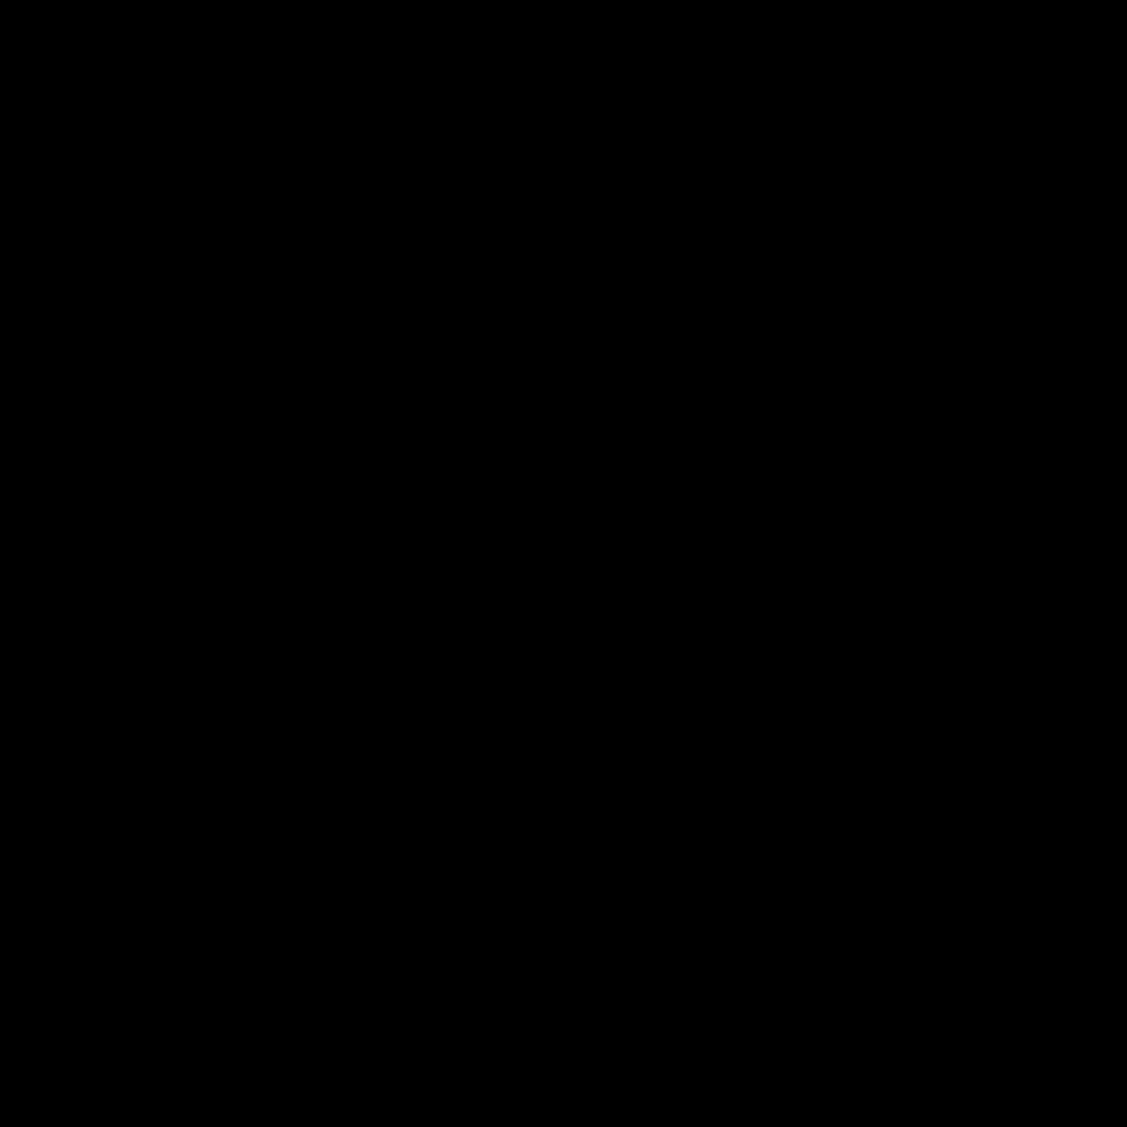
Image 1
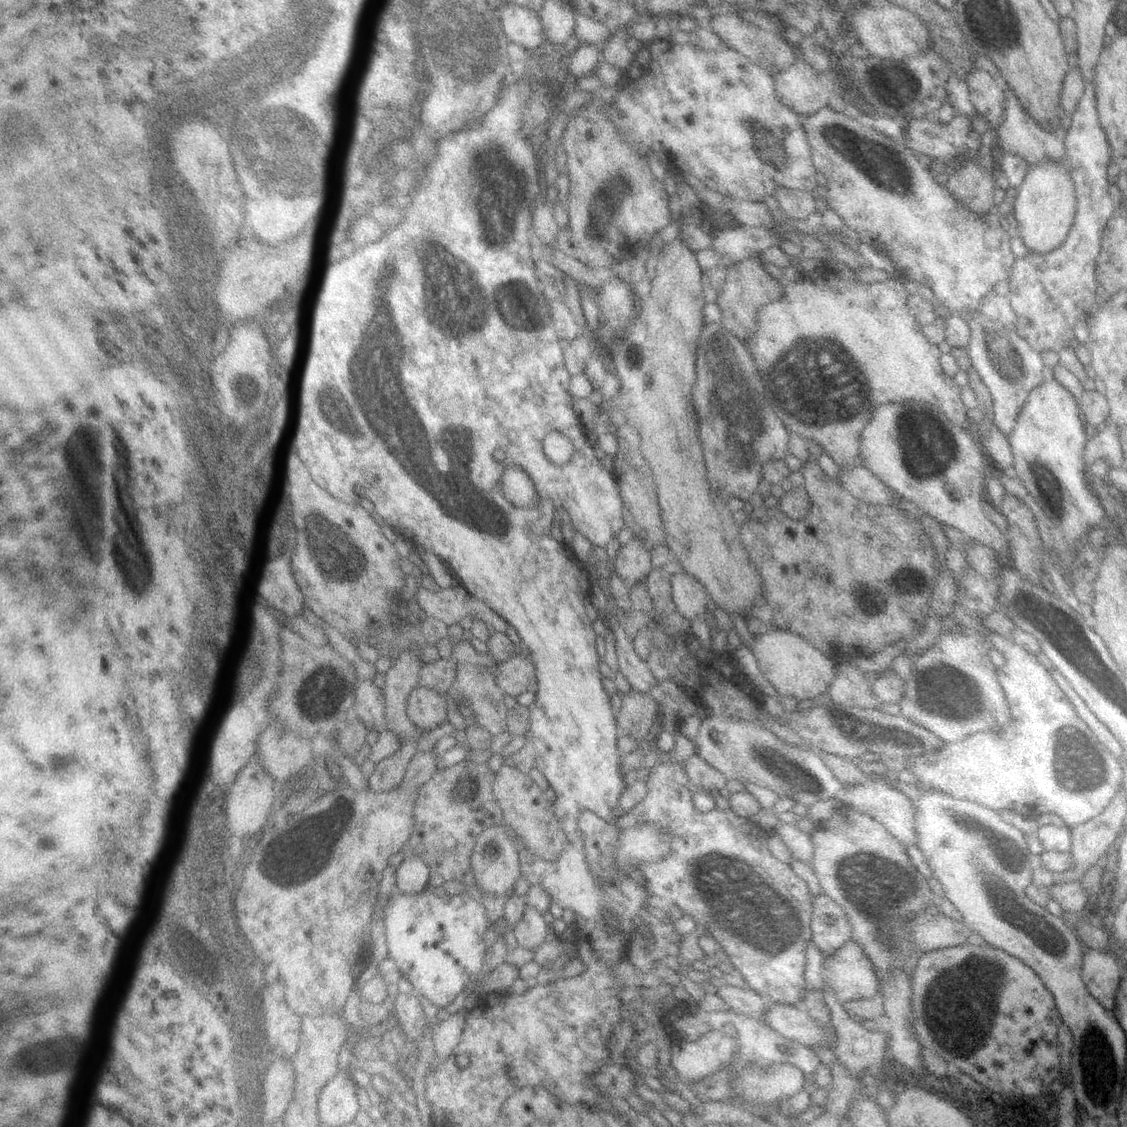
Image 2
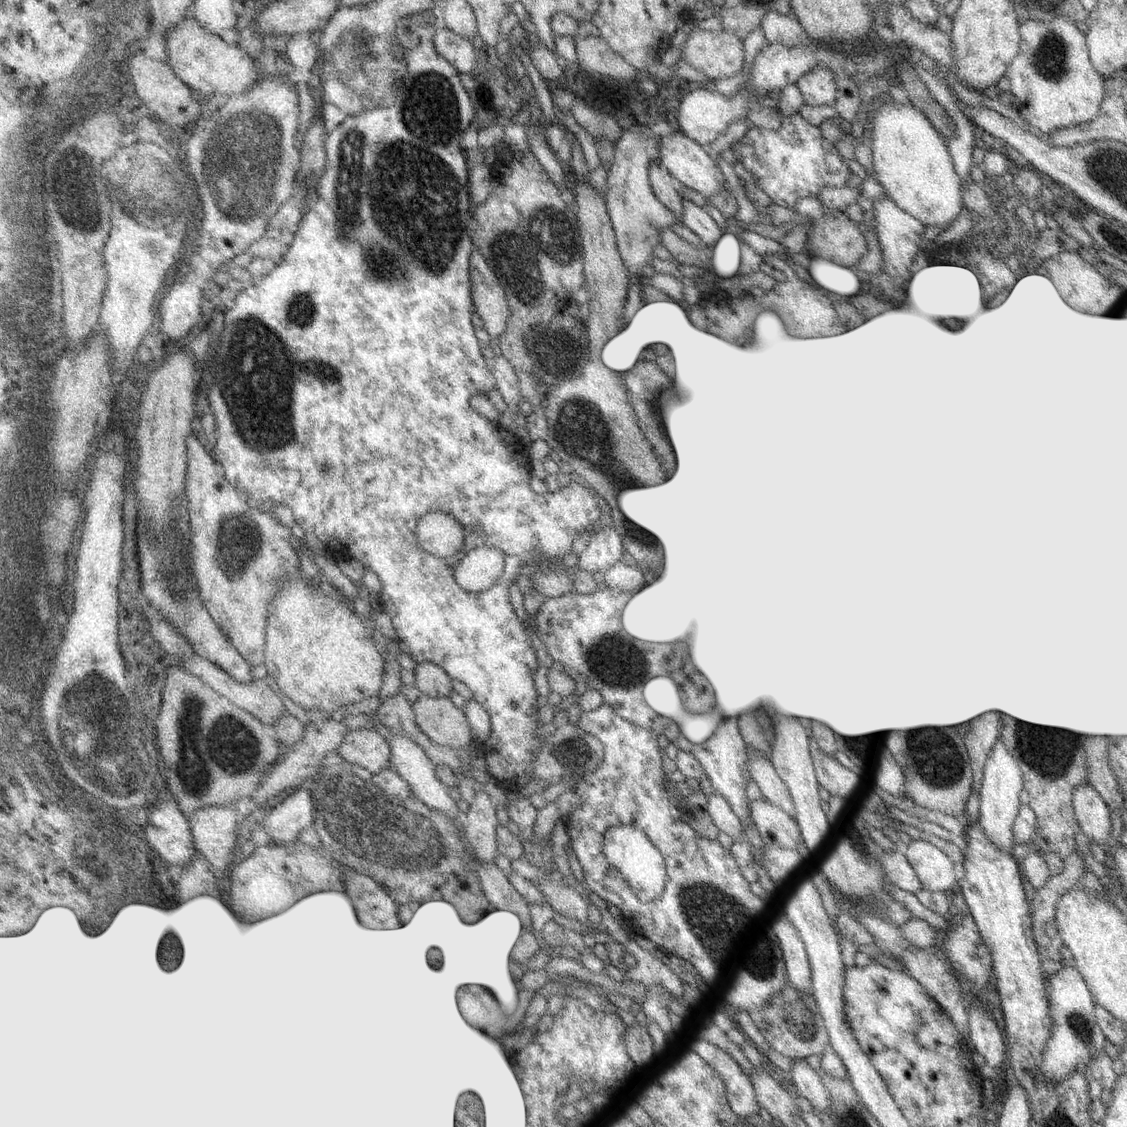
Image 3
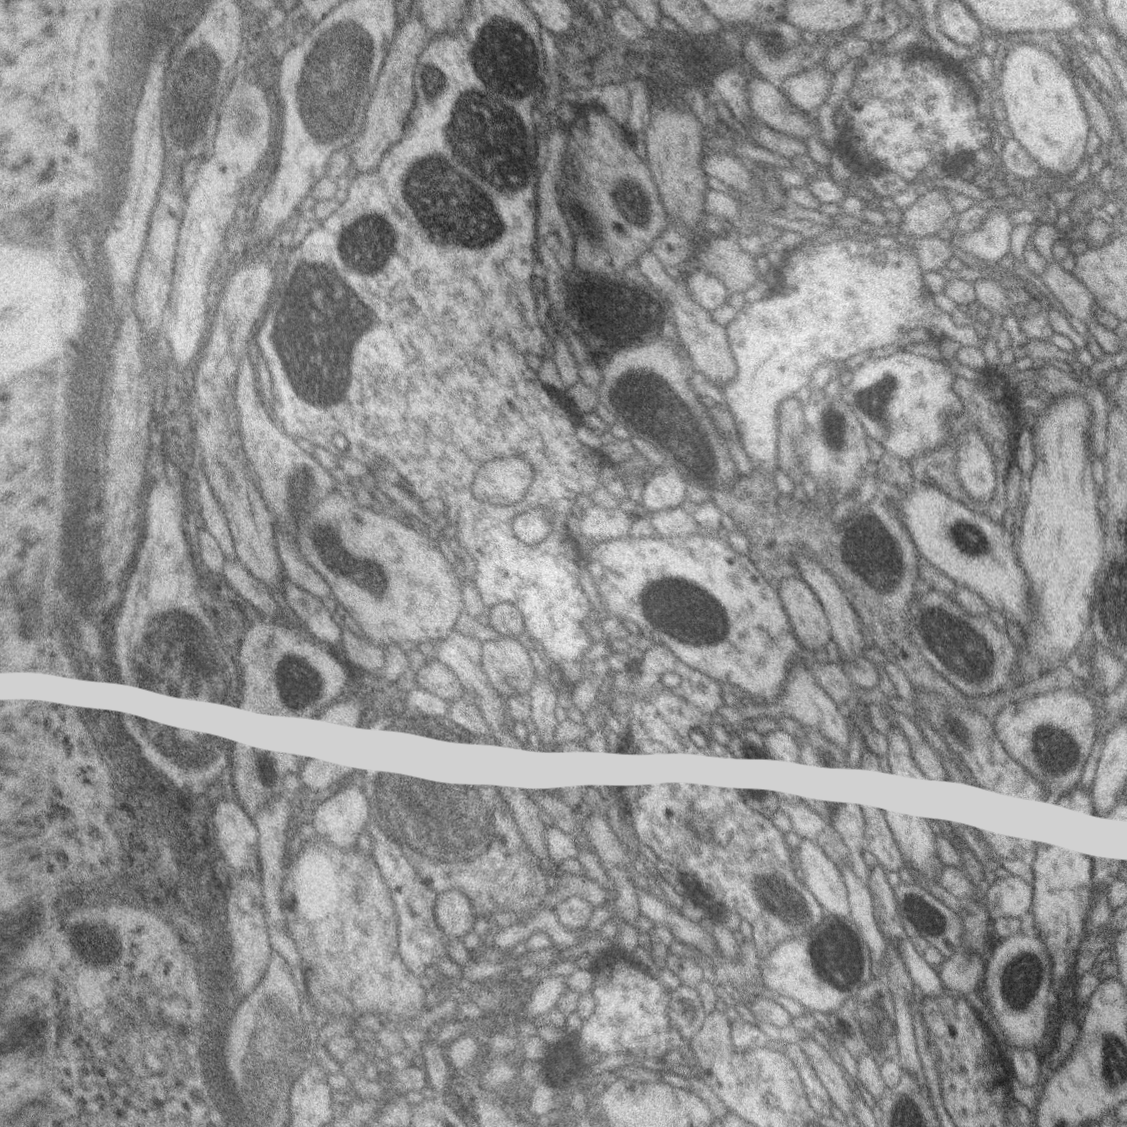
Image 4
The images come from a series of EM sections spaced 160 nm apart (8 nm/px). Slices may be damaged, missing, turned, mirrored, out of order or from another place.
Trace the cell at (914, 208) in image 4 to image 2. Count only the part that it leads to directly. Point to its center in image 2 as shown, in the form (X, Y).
(972, 183)

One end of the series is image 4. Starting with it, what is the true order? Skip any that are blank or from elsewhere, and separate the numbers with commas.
4, 3, 2

